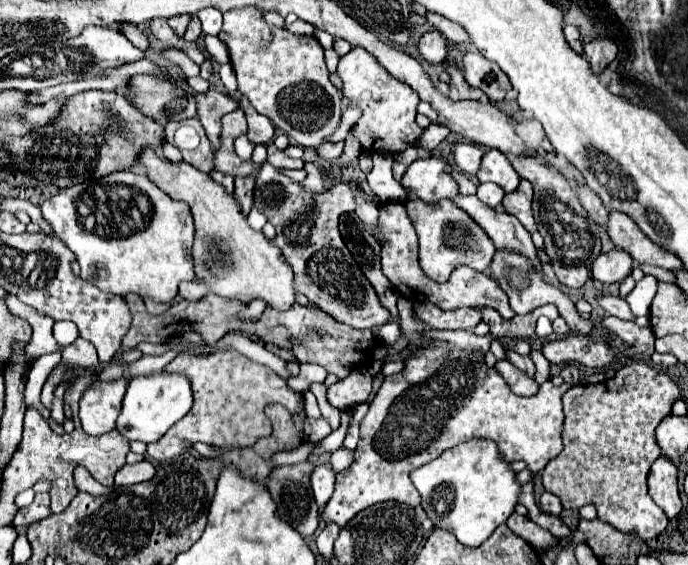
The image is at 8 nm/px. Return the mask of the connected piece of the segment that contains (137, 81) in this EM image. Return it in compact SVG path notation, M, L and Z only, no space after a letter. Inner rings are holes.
M133 76L127 84L127 98L143 116L163 126L171 120L181 122L197 116L195 102L185 90L153 76ZM177 96L187 98L187 104L177 104Z

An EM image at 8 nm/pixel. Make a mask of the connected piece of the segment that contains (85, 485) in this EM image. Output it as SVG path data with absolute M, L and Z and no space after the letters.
M83 466L75 468L75 488L79 492L87 492L87 494L93 494L93 496L101 496L101 494L107 494L109 490L113 490L113 488L101 486L97 480L93 480L93 476Z

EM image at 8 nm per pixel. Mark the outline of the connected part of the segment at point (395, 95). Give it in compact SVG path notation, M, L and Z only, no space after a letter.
M353 48L339 60L337 74L343 82L341 94L347 98L349 106L357 106L363 112L361 118L353 124L353 134L359 140L363 152L399 154L405 148L417 144L425 130L415 122L419 98L413 94L413 90L409 90L409 86L403 86L403 82L397 82L391 74L385 74L373 56L359 48Z

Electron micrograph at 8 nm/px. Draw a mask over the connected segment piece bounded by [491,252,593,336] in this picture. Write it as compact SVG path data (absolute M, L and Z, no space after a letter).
M495 252L491 270L493 270L491 278L495 278L499 282L499 286L505 290L505 294L509 296L509 304L515 310L515 314L529 314L531 310L535 310L539 306L555 304L559 308L559 314L563 316L563 320L569 324L571 332L577 332L577 334L583 334L583 336L591 332L591 328L593 328L591 320L581 318L579 312L575 310L575 304L569 300L569 296L565 292L561 292L561 288L551 286L541 272L535 272L529 260L521 258L519 254L513 254L513 252Z

